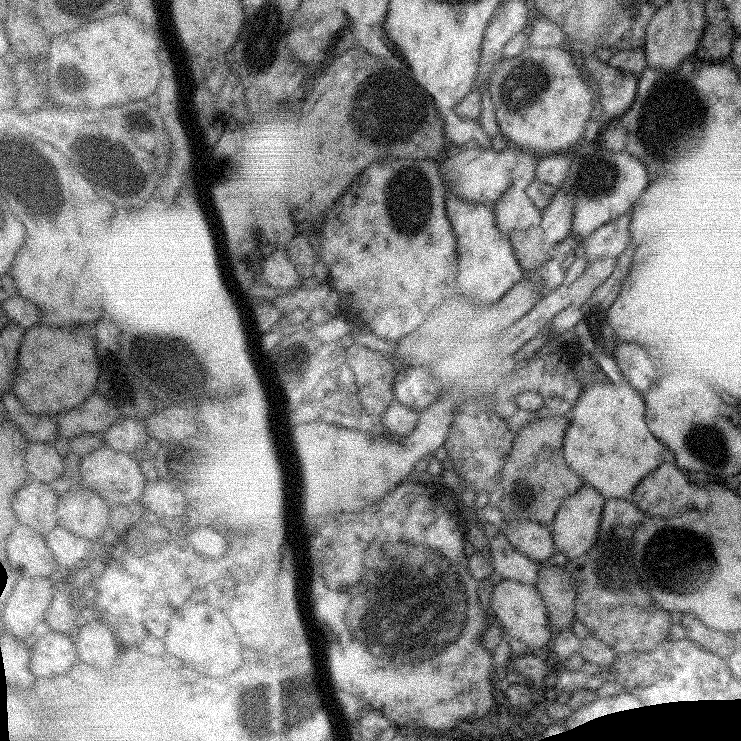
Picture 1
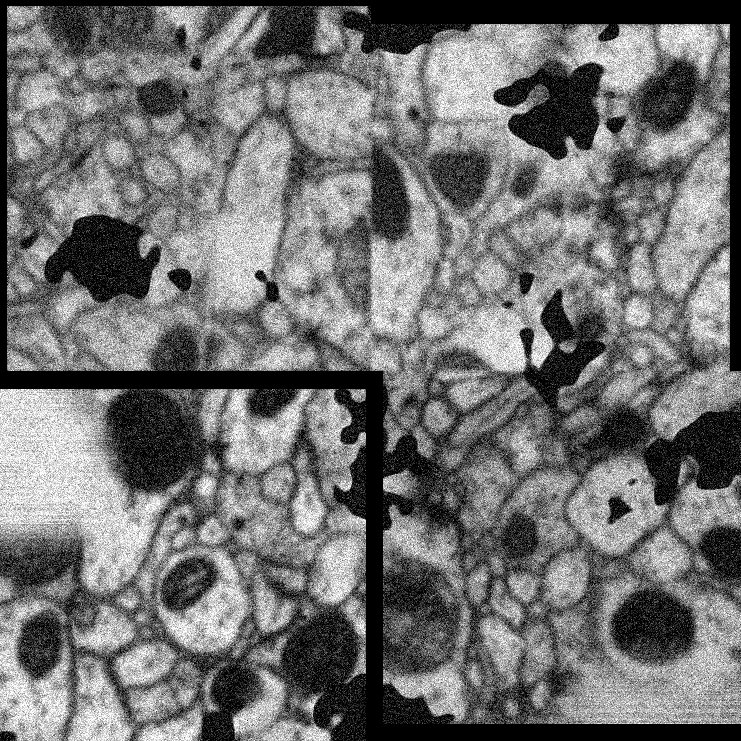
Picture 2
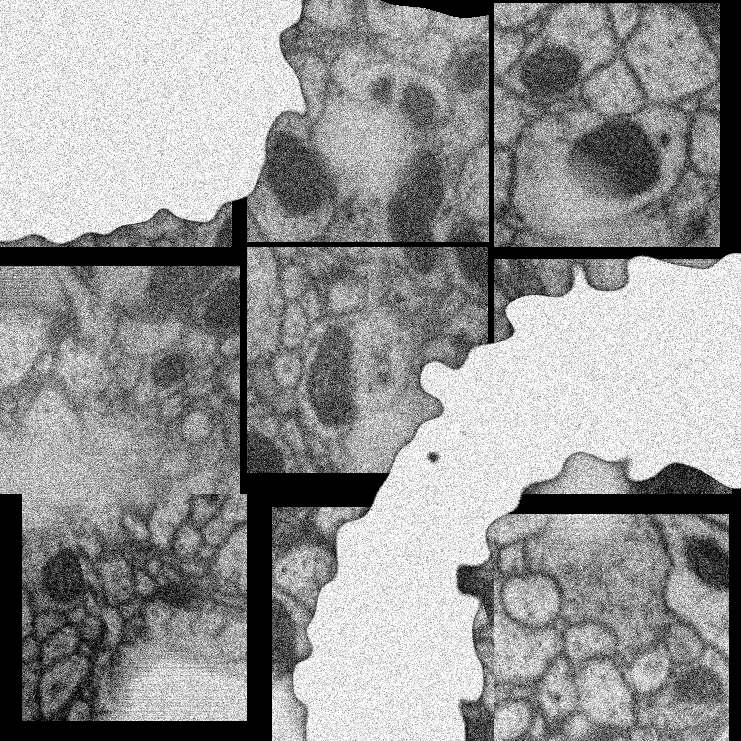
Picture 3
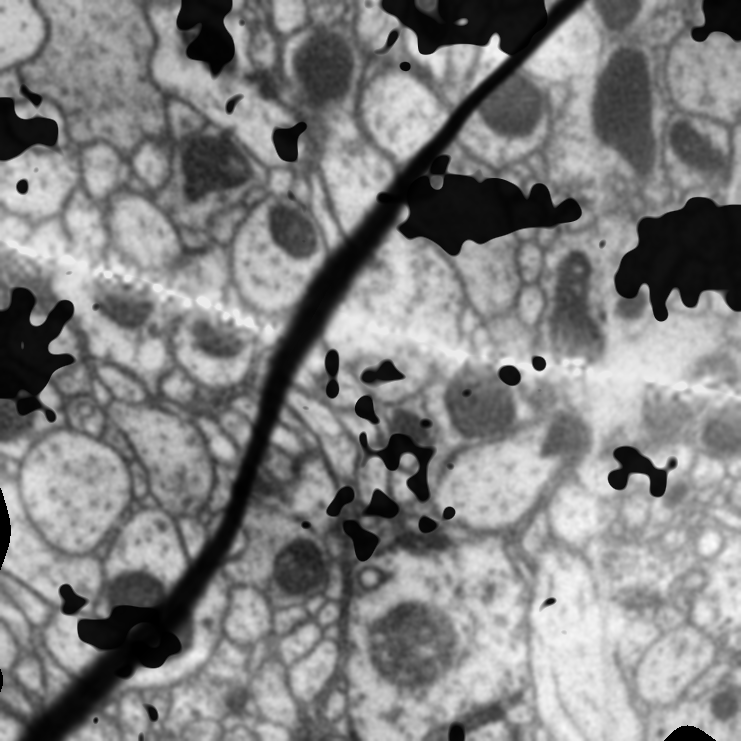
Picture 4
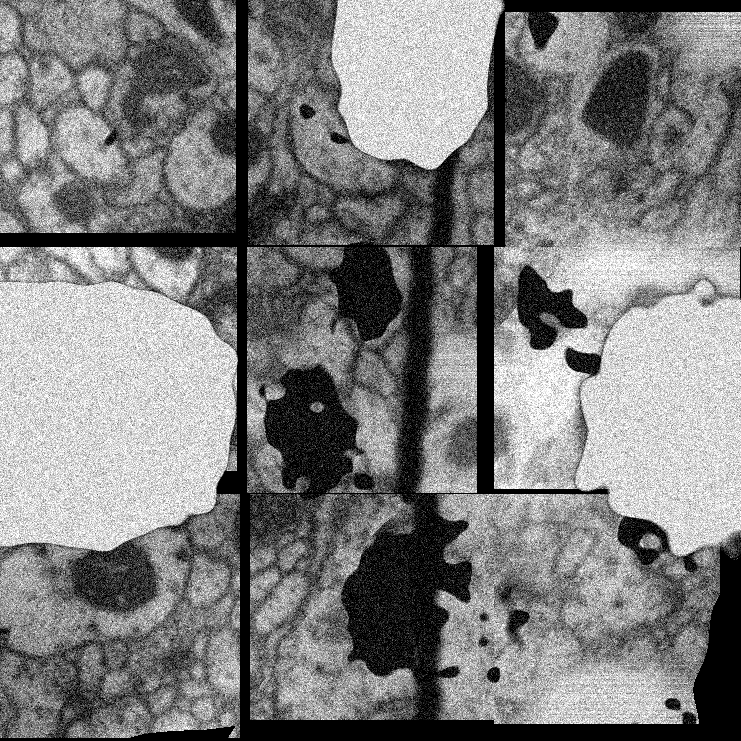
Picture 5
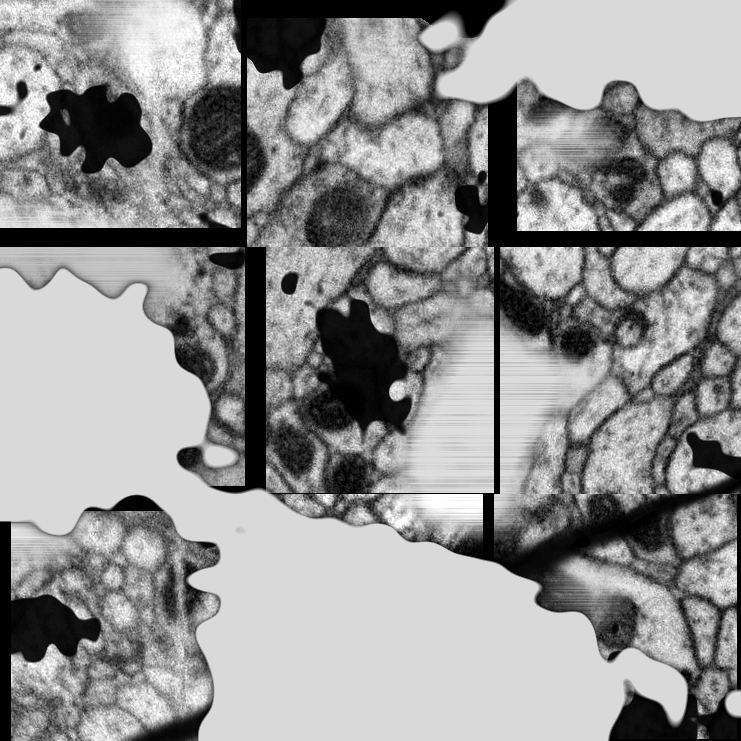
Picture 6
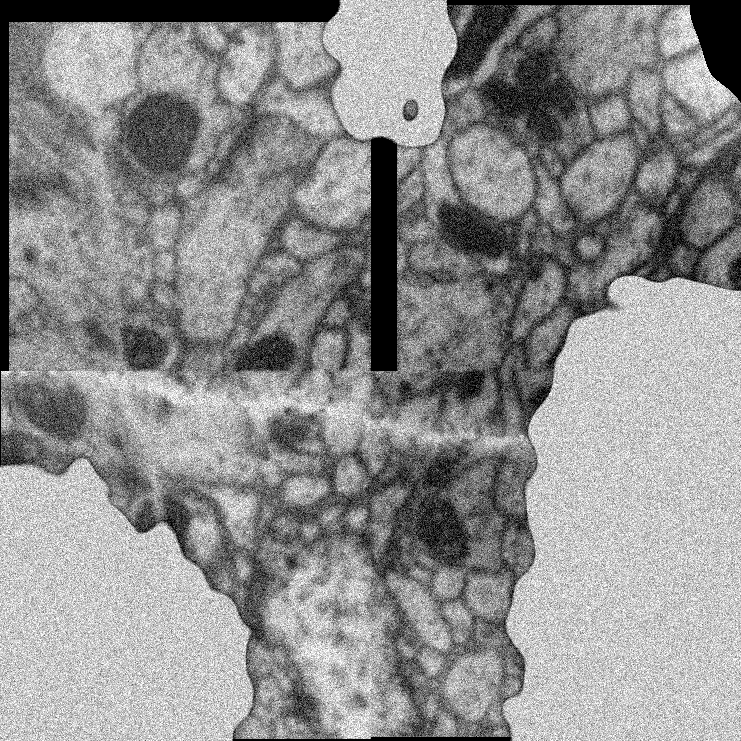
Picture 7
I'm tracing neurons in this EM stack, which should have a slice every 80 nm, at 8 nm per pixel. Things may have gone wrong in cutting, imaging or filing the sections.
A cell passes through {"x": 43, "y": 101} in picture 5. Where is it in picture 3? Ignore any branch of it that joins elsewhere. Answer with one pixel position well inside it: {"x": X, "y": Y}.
{"x": 587, "y": 641}

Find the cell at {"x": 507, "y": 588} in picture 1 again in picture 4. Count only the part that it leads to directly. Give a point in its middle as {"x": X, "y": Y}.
{"x": 307, "y": 678}

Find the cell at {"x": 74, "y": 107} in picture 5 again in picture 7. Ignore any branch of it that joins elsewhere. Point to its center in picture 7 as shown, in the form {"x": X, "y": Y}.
{"x": 595, "y": 186}

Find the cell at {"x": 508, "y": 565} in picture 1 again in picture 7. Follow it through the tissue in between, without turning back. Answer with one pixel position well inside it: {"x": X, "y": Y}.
{"x": 462, "y": 619}

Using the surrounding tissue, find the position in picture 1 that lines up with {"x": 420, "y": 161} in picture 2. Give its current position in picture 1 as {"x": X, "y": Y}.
{"x": 70, "y": 154}

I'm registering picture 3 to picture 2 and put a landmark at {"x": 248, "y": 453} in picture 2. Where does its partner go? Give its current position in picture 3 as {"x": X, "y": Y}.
{"x": 720, "y": 615}

